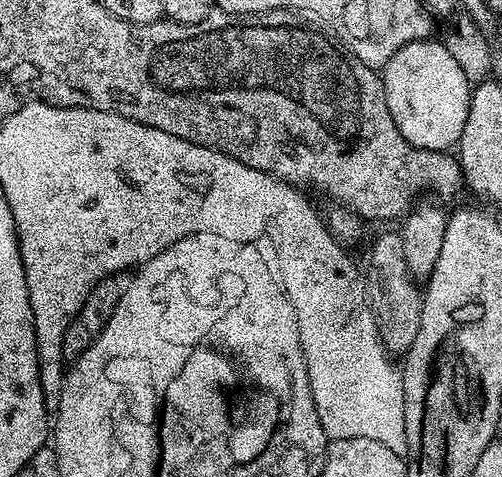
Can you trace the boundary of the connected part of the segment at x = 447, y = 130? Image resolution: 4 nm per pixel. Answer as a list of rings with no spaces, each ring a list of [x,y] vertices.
[[[430,39],[407,43],[407,47],[399,47],[399,51],[395,51],[395,55],[391,55],[389,62],[383,66],[383,80],[391,119],[395,119],[395,127],[399,127],[399,135],[403,135],[407,143],[411,143],[416,149],[449,151],[460,142],[463,123],[467,123],[471,84],[458,60],[451,55],[444,43]]]

